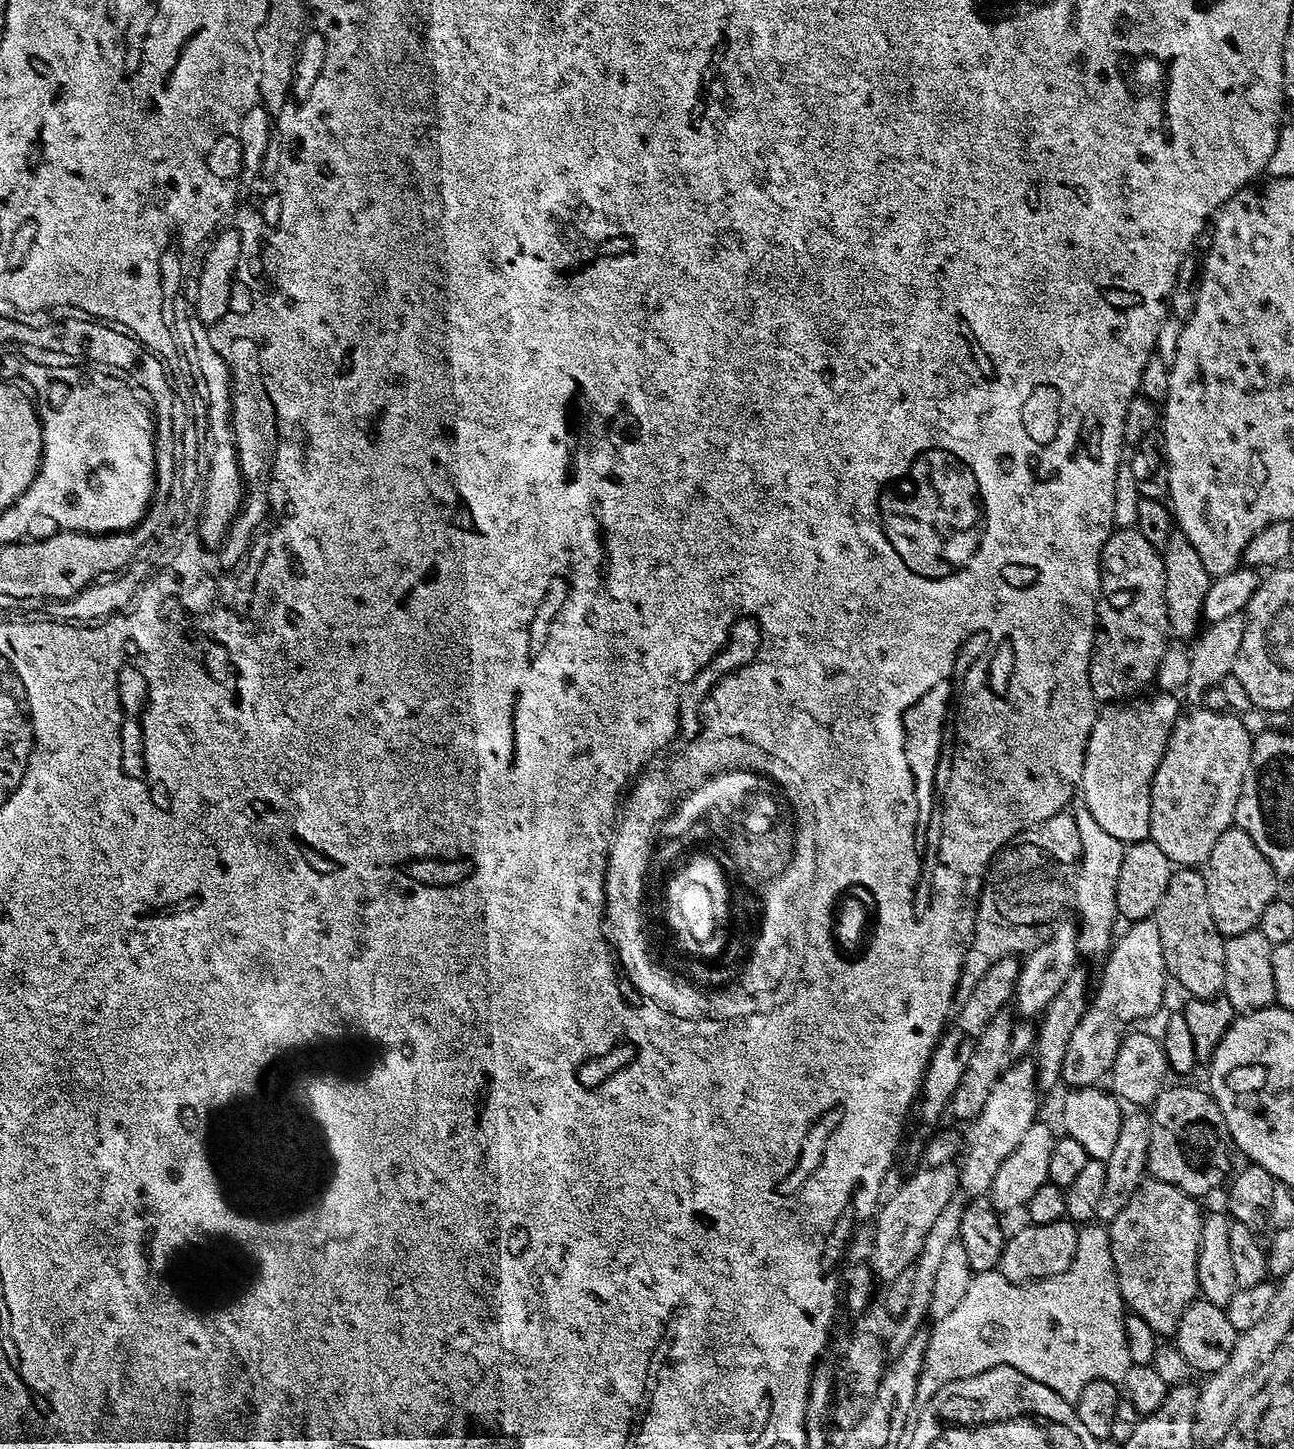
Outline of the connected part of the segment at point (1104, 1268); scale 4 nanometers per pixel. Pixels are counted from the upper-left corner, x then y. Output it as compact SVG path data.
M1096 1222L1079 1229L1072 1264L1062 1274L1051 1276L1049 1280L1012 1284L998 1270L977 1272L969 1279L966 1294L962 1294L962 1302L958 1302L950 1314L939 1317L935 1321L936 1329L928 1336L928 1349L924 1351L918 1378L916 1403L922 1406L936 1400L942 1386L970 1378L974 1374L982 1374L994 1366L1010 1366L1034 1378L1034 1382L1050 1386L1050 1390L1069 1402L1075 1401L1082 1386L1095 1380L1119 1385L1133 1365L1124 1333L1125 1319L1120 1316L1120 1312L1122 1301L1112 1270L1108 1229Z

